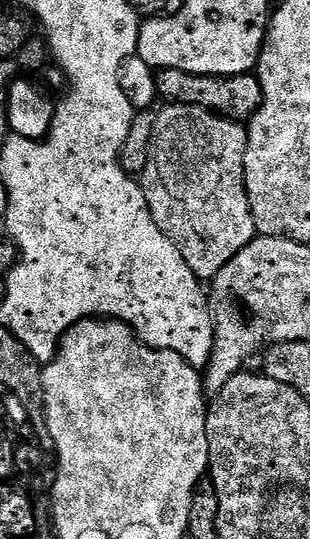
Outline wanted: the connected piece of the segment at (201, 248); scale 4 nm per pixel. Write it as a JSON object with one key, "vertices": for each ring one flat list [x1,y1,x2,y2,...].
{"vertices":[[169,104,163,108,154,117,147,167,139,175,141,190,159,230,179,248,193,274,209,282,257,236,245,182,248,129,242,123,191,105]]}

